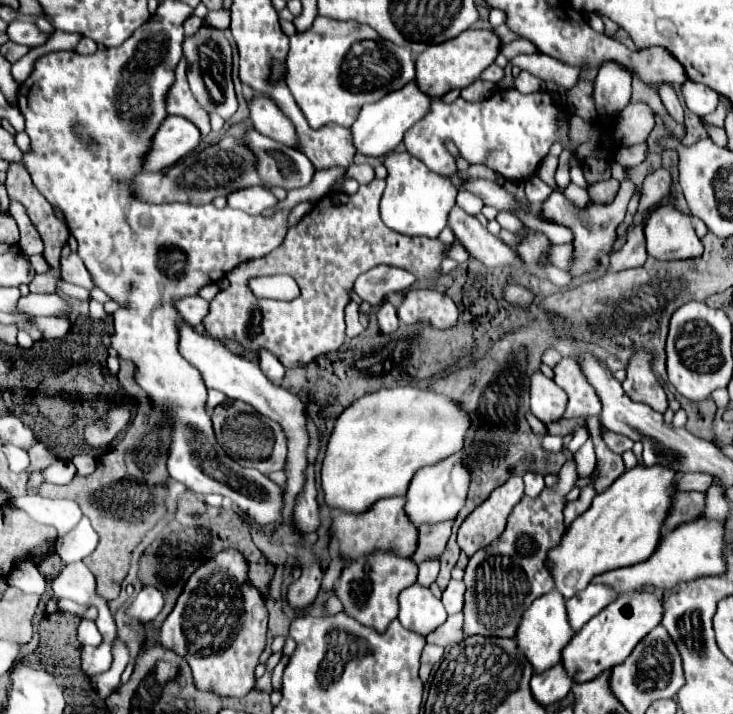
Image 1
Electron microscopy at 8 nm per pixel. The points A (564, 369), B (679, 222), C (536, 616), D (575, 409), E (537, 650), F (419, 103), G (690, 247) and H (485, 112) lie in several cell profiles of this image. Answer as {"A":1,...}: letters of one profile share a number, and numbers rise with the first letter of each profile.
{"A":1,"B":2,"C":3,"D":1,"E":3,"F":4,"G":2,"H":5}

